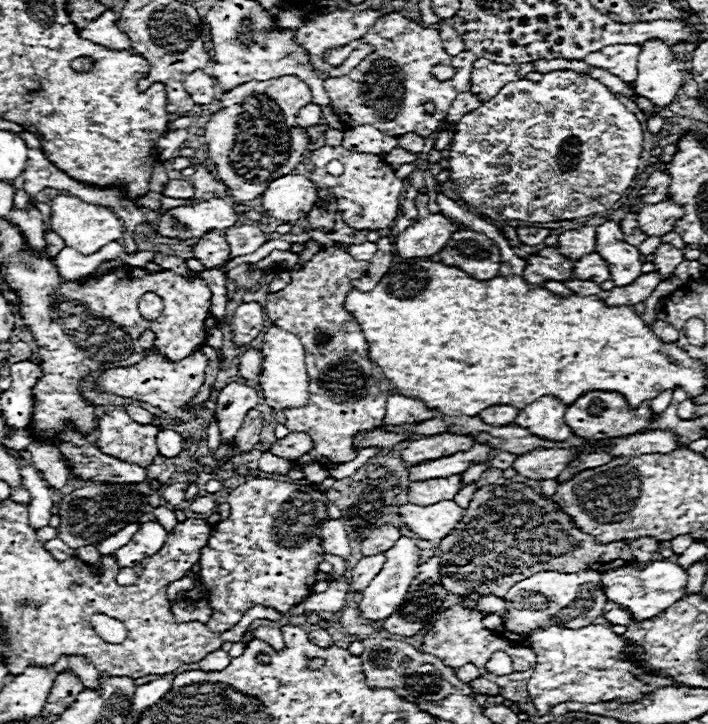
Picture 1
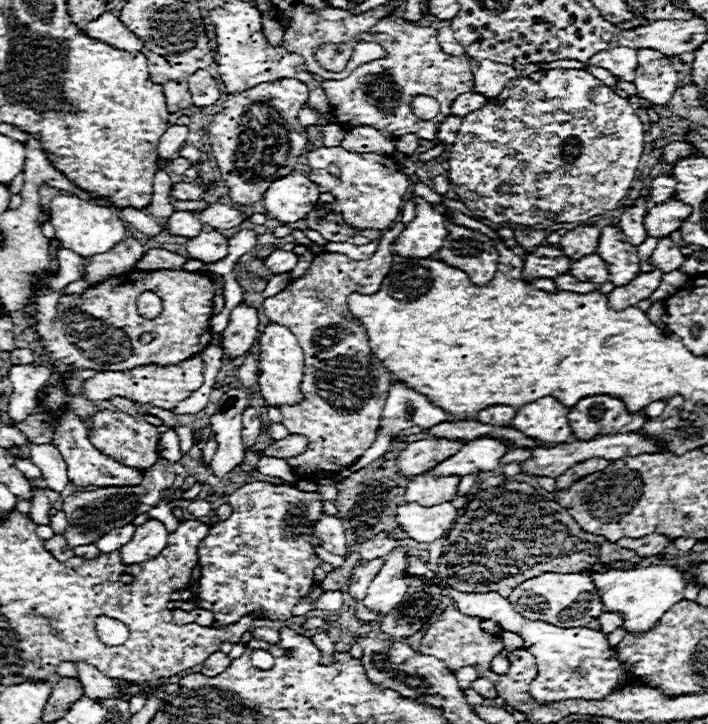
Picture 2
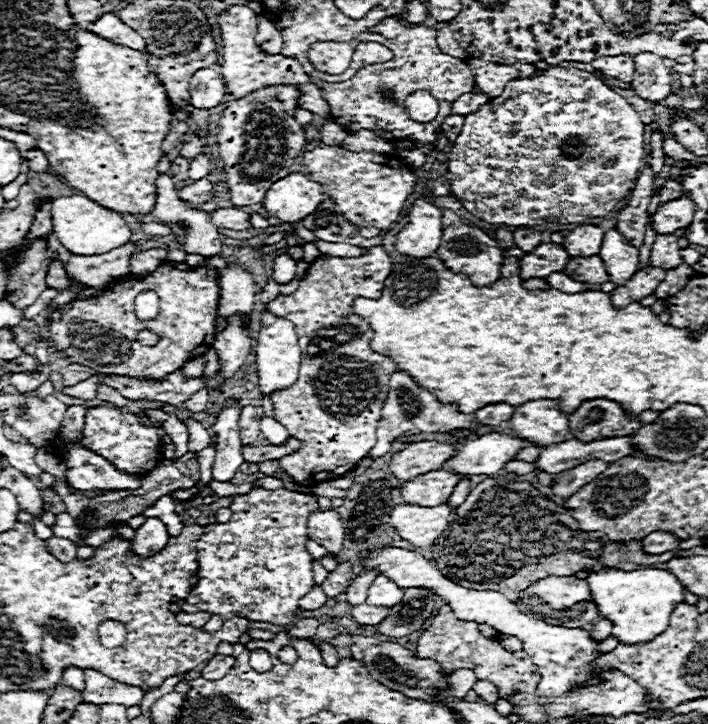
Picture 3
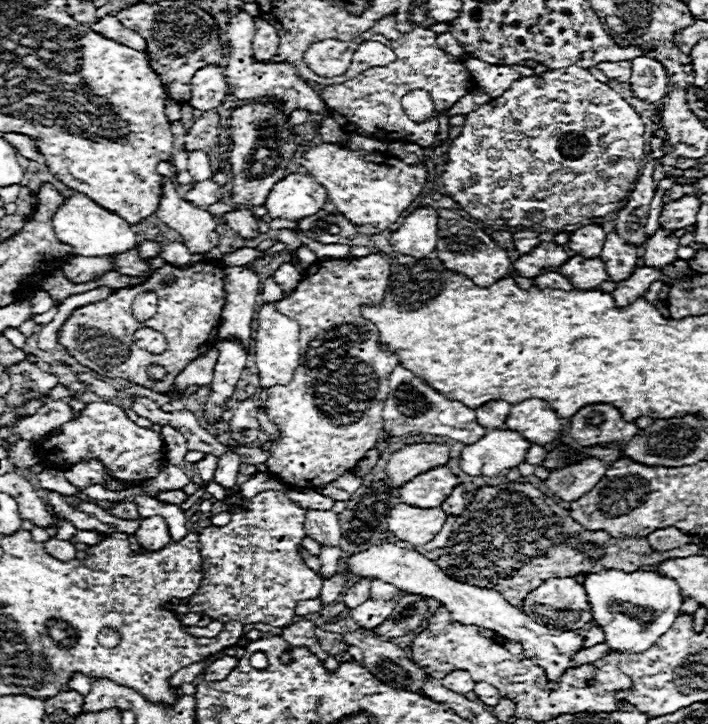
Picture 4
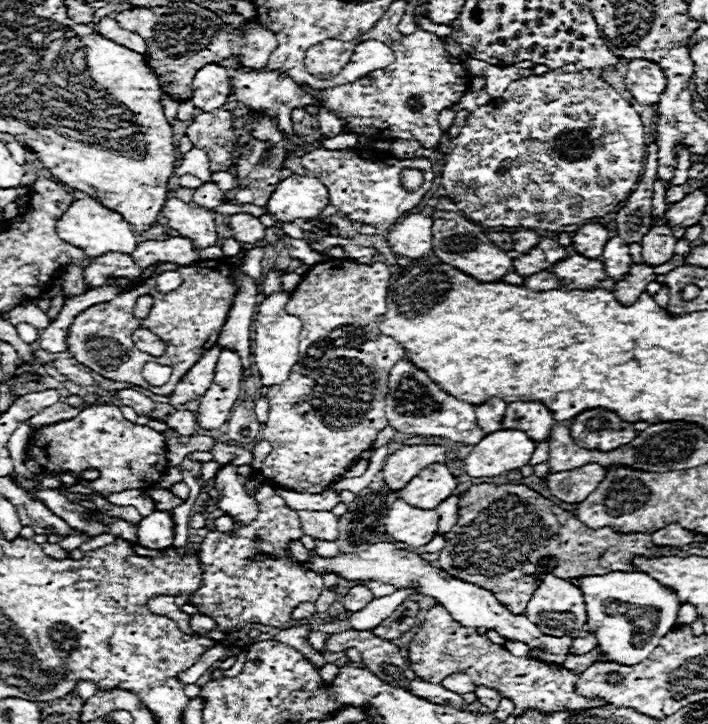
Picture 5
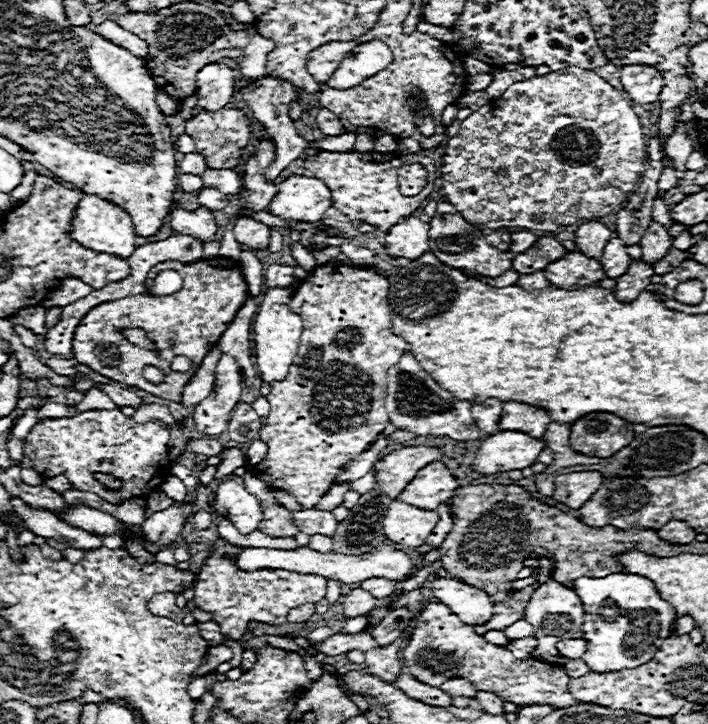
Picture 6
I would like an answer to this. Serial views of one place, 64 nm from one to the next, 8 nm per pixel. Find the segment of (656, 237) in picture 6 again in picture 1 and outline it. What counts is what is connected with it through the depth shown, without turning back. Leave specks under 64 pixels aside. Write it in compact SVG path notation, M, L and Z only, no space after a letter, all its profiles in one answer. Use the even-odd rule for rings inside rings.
M662 242L662 244L654 250L654 254L652 254L652 262L654 262L654 266L656 266L656 272L660 272L662 278L670 276L682 260L684 260L682 250L674 248L674 246L668 244L668 242Z

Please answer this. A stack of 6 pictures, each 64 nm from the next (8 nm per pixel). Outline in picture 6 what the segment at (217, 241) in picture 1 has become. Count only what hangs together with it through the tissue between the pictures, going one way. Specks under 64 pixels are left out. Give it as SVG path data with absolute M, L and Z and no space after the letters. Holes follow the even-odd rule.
M174 204L174 210L170 212L168 222L176 232L194 236L202 242L214 240L214 236L216 236L214 214L208 208L198 208L196 212L186 212L184 208L178 208L178 204Z

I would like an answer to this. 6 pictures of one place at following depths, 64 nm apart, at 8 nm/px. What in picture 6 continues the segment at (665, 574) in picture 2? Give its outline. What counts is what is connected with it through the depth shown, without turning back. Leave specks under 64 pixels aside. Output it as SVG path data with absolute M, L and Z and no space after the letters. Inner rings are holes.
M608 574L604 578L576 578L572 582L574 592L584 604L584 640L588 648L582 660L592 672L618 672L624 668L636 668L652 660L664 638L670 636L676 612L660 598L654 584L648 578L636 574ZM634 612L634 624L630 622Z

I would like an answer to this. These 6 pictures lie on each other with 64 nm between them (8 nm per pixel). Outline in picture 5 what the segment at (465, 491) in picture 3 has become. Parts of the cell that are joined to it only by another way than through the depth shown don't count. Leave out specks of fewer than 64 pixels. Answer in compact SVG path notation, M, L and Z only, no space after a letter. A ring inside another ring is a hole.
M450 496L442 504L438 504L436 510L440 514L436 536L438 534L448 534L452 530L452 526L456 524L456 520L458 520L458 496Z

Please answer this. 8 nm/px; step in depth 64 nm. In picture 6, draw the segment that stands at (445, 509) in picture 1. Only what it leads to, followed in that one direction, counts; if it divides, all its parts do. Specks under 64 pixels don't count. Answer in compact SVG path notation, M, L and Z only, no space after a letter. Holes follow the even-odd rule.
M394 500L382 520L382 532L396 544L418 548L426 542L438 520L440 514L436 510L420 510L416 506Z

